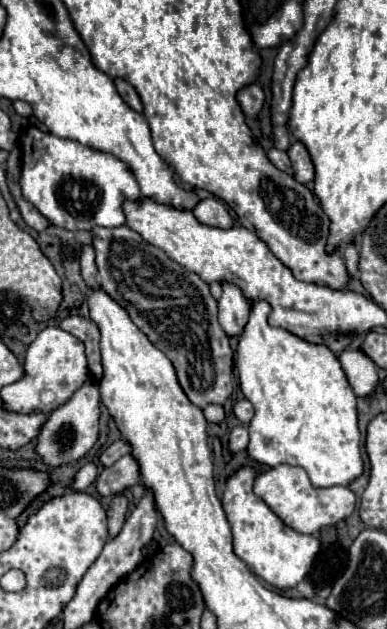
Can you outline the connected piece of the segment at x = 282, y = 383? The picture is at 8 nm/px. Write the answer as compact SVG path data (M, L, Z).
M257 303L257 307L251 307L249 323L239 337L235 355L239 387L255 407L255 417L249 423L251 441L247 447L247 457L267 467L279 463L303 467L313 487L347 487L363 475L363 459L359 449L361 433L357 425L357 397L343 373L337 355L333 355L327 347L313 347L311 343L289 335L289 331L269 327L267 315L267 303Z

